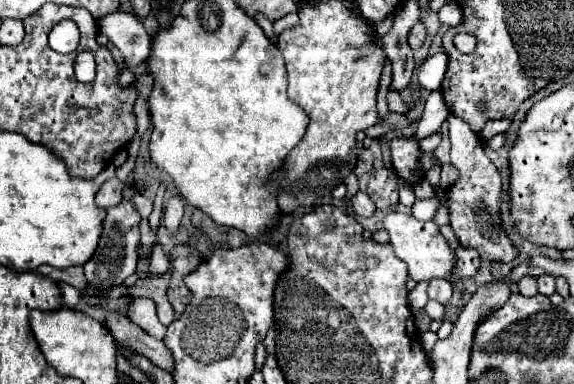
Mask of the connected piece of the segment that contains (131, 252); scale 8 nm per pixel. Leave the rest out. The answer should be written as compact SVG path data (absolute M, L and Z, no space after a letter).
M123 200L121 204L107 210L99 246L97 246L95 254L83 266L85 276L91 286L101 288L101 286L109 286L109 284L123 284L123 280L135 272L135 266L137 266L135 248L139 244L139 222L141 222L141 216L139 216L137 208L133 206L133 202Z

